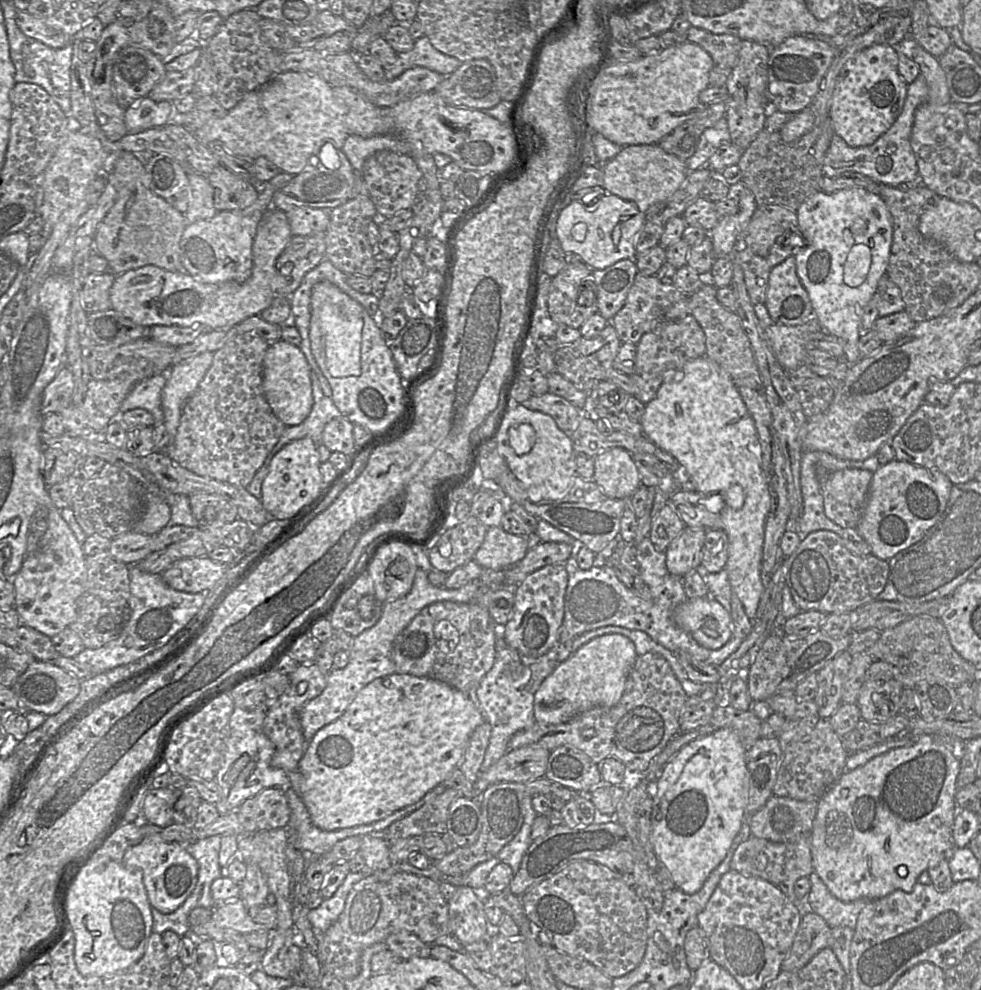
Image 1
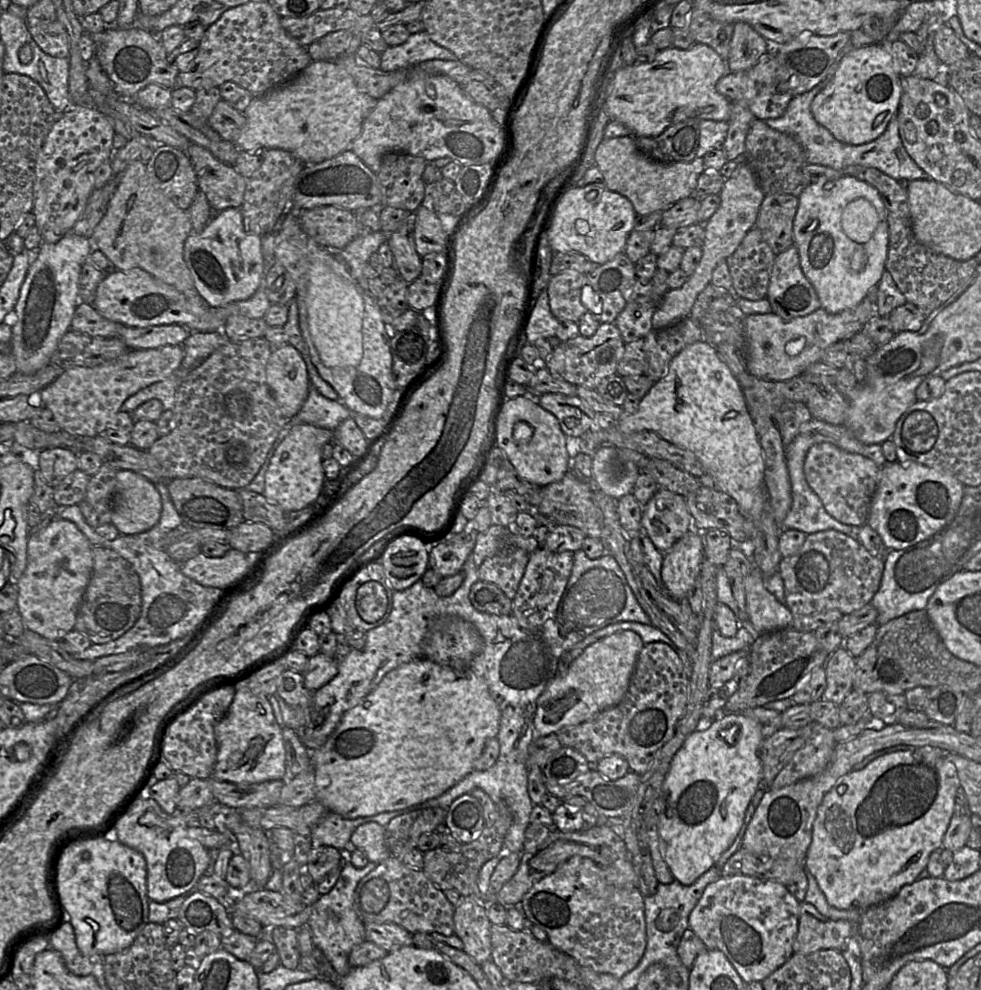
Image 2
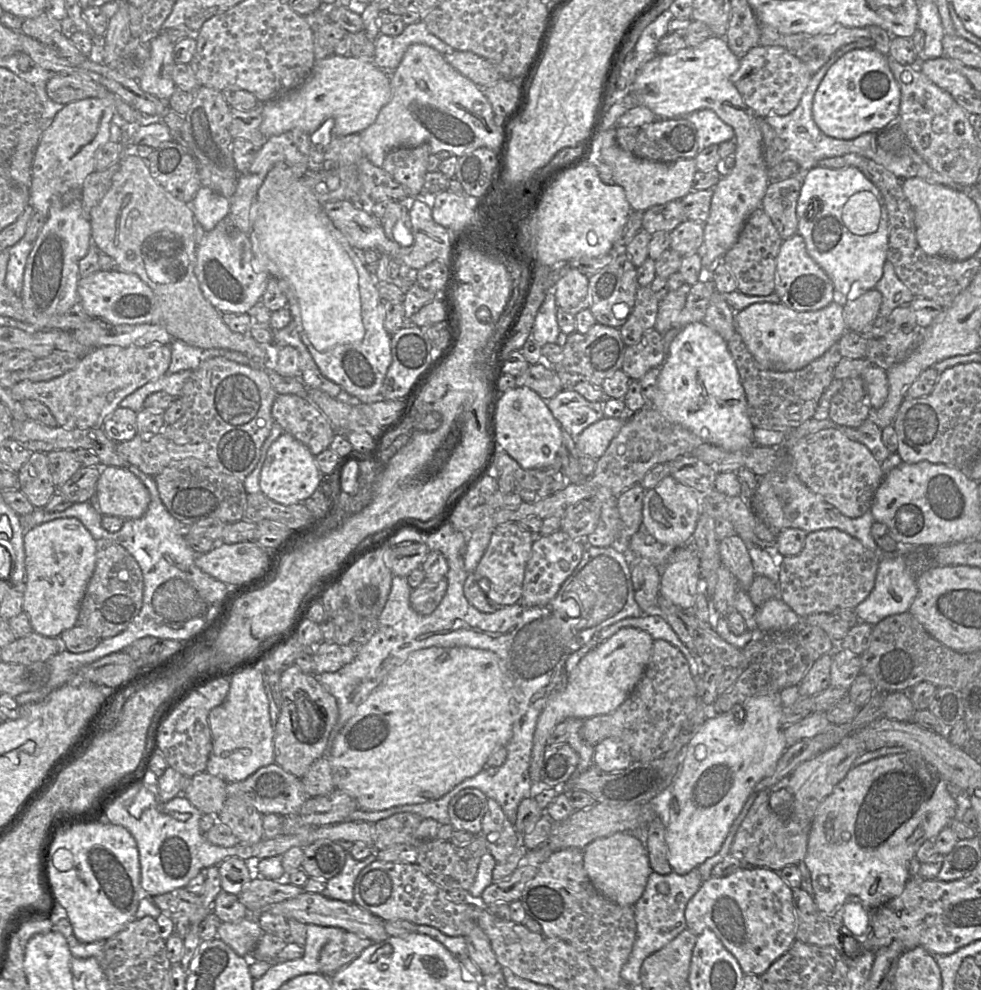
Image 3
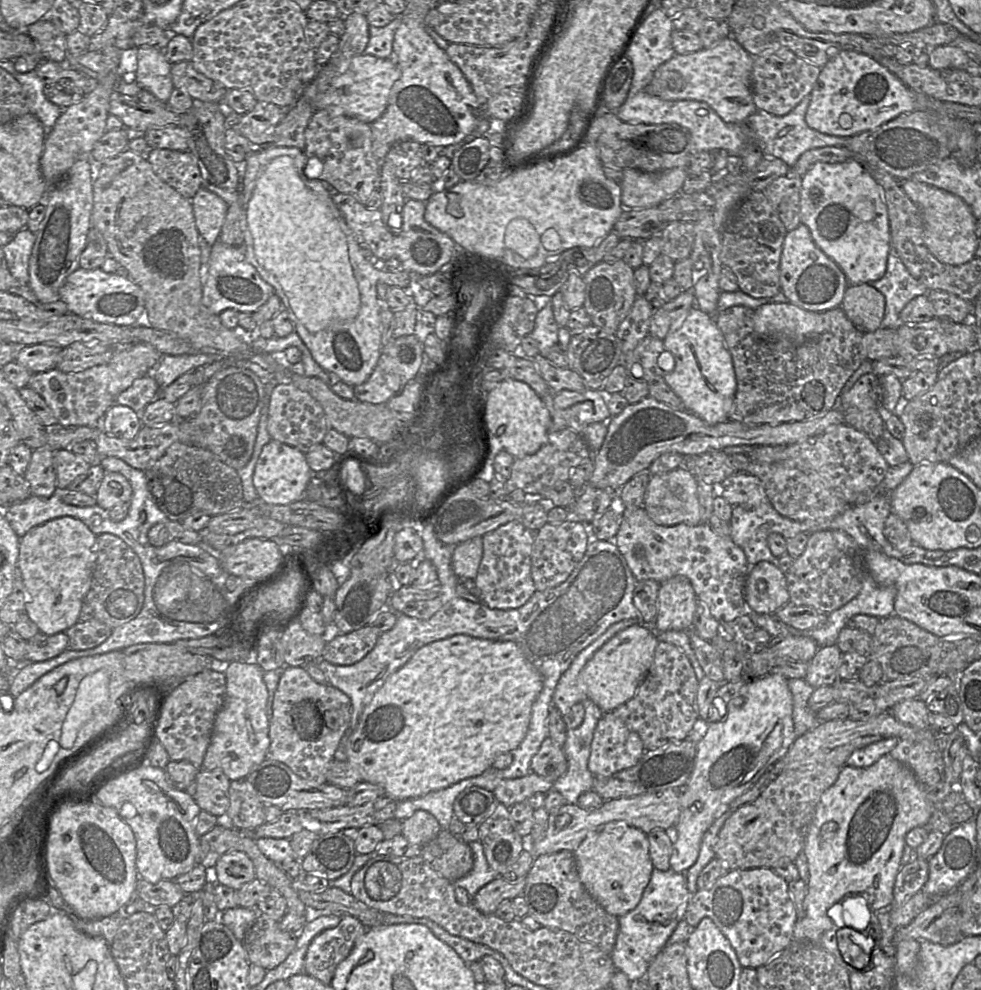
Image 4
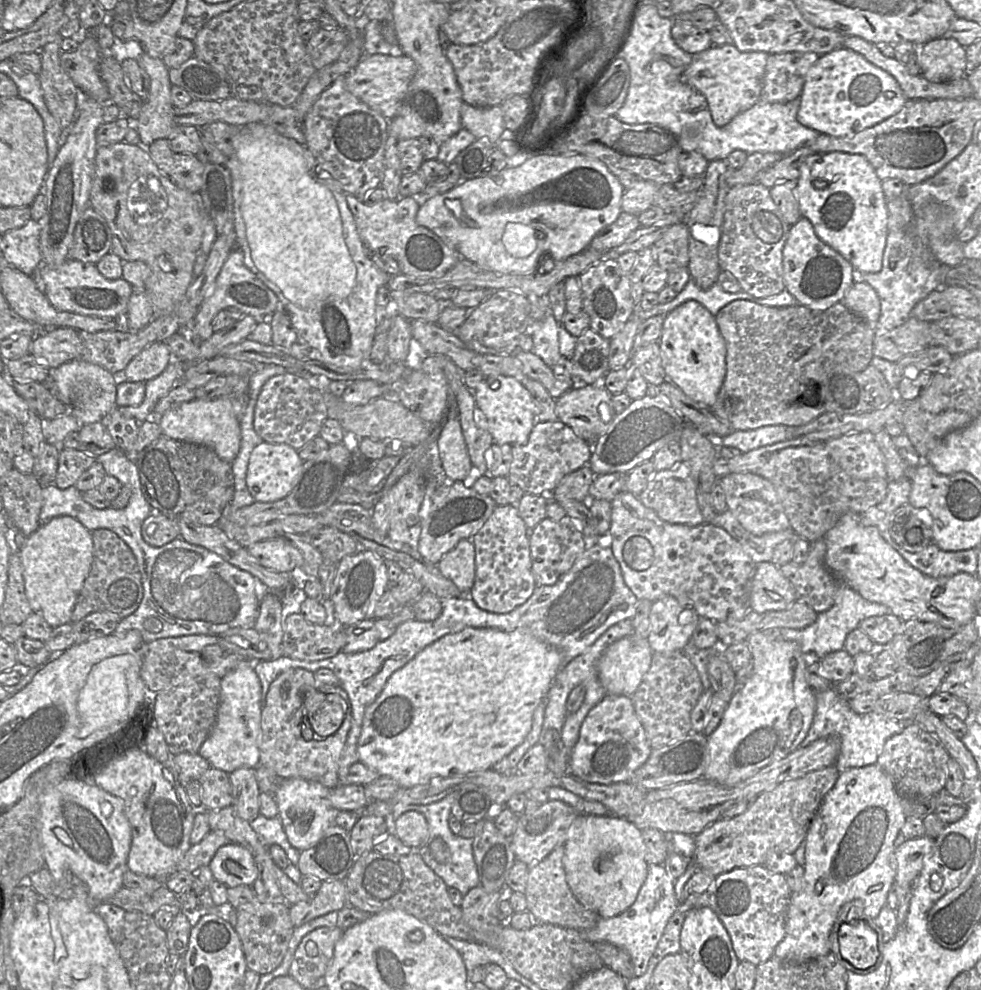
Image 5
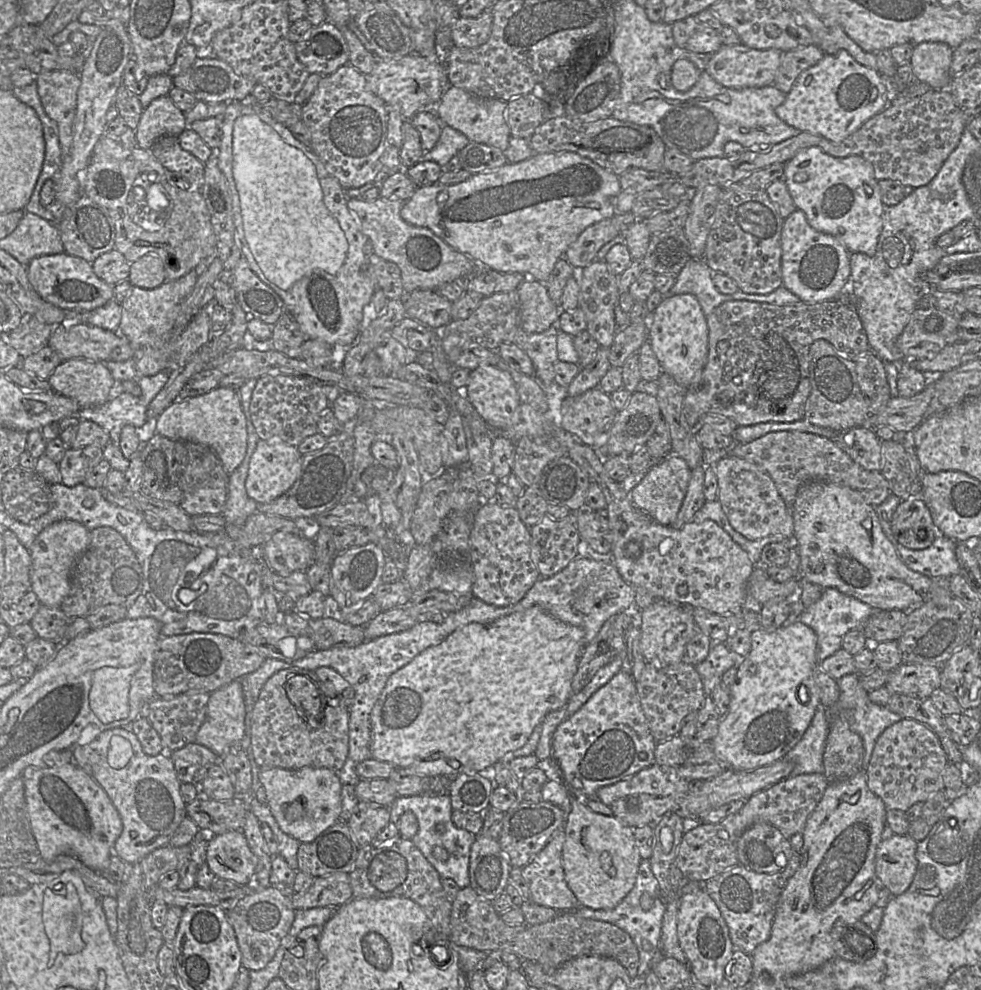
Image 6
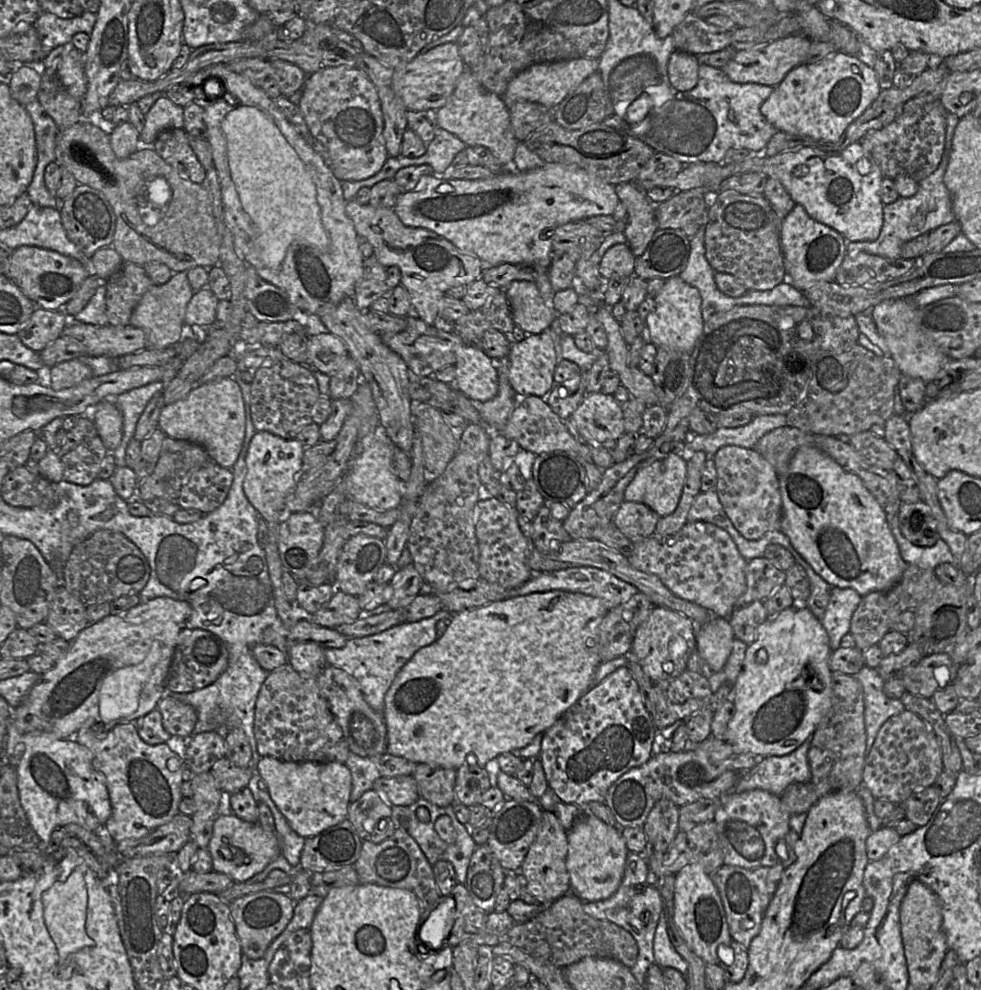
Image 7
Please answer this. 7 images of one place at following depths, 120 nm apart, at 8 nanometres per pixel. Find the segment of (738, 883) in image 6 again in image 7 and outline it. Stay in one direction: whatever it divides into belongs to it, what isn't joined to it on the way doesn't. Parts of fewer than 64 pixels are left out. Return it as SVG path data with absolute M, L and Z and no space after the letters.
M781 861L772 867L743 868L723 865L709 874L719 892L730 936L748 948L759 933L763 915L777 889L784 867Z

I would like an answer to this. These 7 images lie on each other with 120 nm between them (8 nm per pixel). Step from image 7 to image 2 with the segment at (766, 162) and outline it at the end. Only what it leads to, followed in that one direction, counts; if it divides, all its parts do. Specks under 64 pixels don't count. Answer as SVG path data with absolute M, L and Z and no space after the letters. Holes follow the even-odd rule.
M853 176L837 180L811 183L799 195L793 222L794 245L798 249L804 275L813 285L821 307L831 314L858 306L869 291L877 287L884 270L889 247L887 212L880 193L870 184ZM857 198L867 199L878 213L879 223L872 238L864 244L851 240L843 231L842 214L845 207ZM857 249L864 249L867 264L863 271L855 272L850 266Z

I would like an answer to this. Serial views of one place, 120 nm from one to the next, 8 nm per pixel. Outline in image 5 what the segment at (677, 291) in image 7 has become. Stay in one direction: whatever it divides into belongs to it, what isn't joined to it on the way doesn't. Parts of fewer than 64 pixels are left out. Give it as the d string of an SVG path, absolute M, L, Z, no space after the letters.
M688 300L665 316L658 344L666 380L711 408L726 376L726 345L715 317L700 303Z

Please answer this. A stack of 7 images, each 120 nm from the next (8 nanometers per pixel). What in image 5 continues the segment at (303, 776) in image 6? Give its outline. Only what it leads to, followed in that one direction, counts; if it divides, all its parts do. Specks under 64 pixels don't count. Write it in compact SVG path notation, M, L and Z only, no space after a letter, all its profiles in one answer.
M302 778L282 779L274 798L279 809L278 817L290 844L294 848L300 851L310 848L332 824L335 824L339 811L333 807L330 793L330 788L317 781Z

